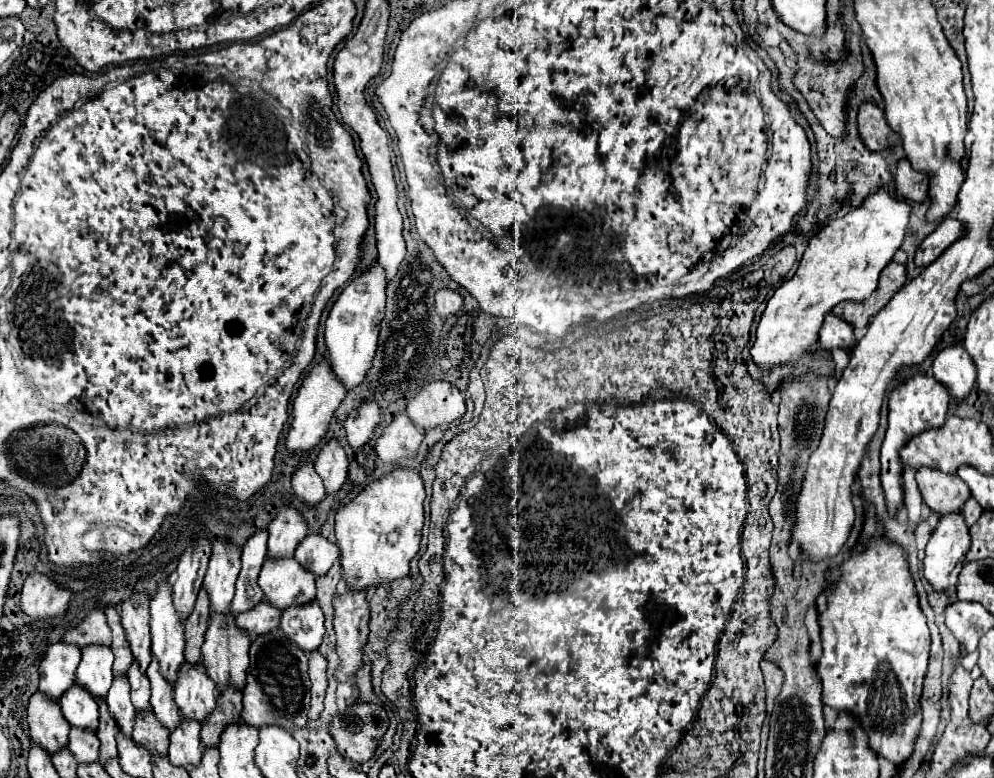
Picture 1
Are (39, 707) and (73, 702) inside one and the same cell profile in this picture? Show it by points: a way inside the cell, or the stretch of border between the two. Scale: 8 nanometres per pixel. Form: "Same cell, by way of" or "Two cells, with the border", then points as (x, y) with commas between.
Two cells, with the border (59, 704), (63, 716), (66, 718), (67, 724), (71, 725), (71, 728)

